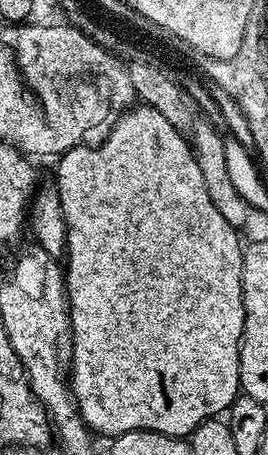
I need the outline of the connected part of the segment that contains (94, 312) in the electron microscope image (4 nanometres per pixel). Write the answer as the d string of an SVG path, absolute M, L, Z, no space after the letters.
M143 103L137 104L116 120L116 125L108 132L103 141L93 146L78 145L75 149L59 154L59 161L60 166L56 169L54 180L58 187L58 195L62 199L62 211L66 215L66 227L68 228L68 251L66 254L64 284L68 287L68 324L70 326L70 342L72 341L70 388L72 396L76 399L76 409L80 412L82 419L88 424L89 430L93 434L101 433L102 436L108 437L107 439L115 439L122 436L126 431L138 431L139 429L149 429L155 433L165 433L171 437L187 438L203 421L219 418L232 406L232 400L240 393L238 355L240 354L240 340L244 330L244 296L242 295L242 259L244 258L244 251L242 240L240 241L241 234L234 227L230 227L230 223L226 223L226 219L222 219L218 207L214 207L214 202L210 199L209 192L206 191L206 183L202 180L202 170L198 167L196 155L189 138L185 134L179 133L154 107Z

